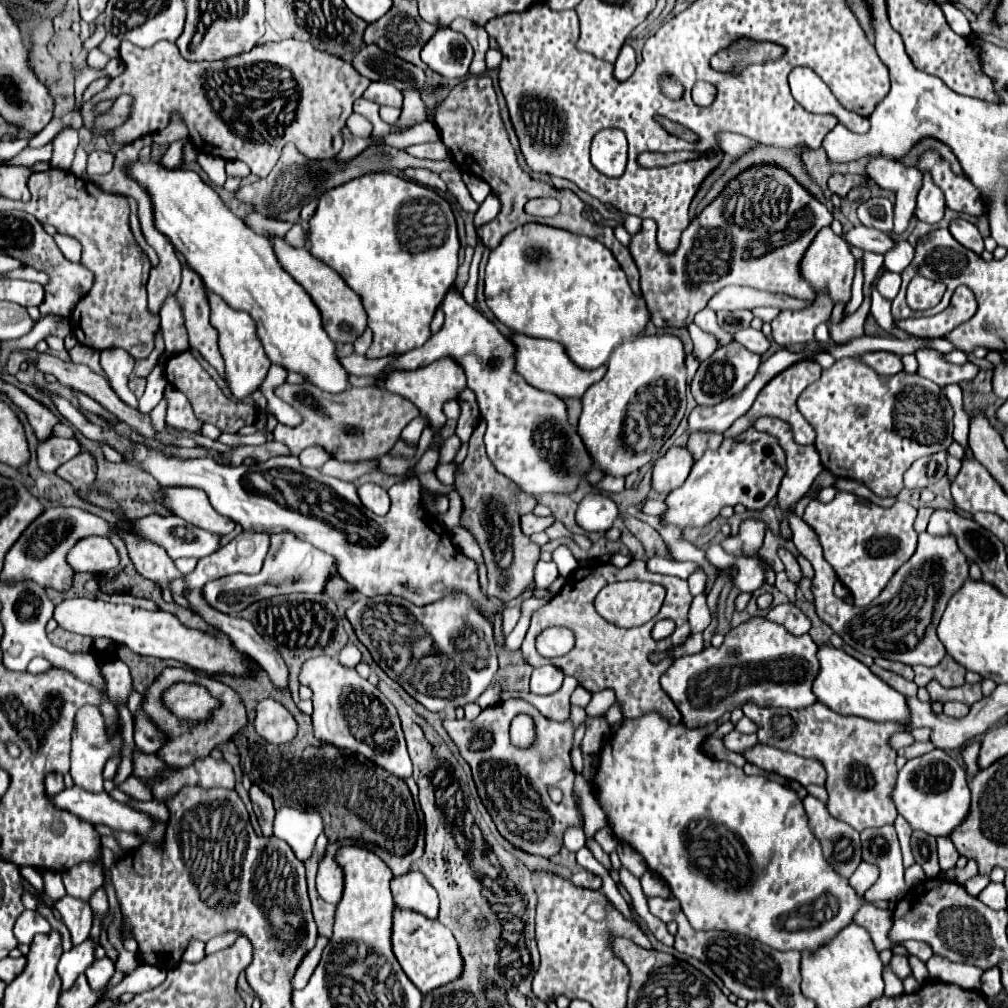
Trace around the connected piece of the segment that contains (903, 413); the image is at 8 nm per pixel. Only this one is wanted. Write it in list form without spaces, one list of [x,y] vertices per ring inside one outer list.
[[[841,358],[831,368],[823,370],[821,378],[803,390],[797,406],[817,432],[815,448],[823,466],[831,470],[835,478],[863,482],[881,498],[897,496],[903,490],[903,474],[917,458],[947,450],[953,442],[953,408],[935,382],[907,372],[899,372],[899,376],[881,376],[857,358]]]

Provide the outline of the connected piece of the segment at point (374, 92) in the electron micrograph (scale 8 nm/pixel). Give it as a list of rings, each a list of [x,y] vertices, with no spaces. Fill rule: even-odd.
[[[371,82],[363,98],[373,100],[379,106],[401,106],[403,102],[401,90],[397,90],[393,84],[387,84],[387,82]]]

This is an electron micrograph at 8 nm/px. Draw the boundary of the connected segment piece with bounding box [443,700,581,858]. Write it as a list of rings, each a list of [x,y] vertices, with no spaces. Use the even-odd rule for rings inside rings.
[[[507,700],[489,706],[473,722],[445,718],[443,728],[455,742],[461,758],[471,766],[477,794],[491,814],[499,834],[527,854],[553,858],[563,846],[565,828],[571,824],[581,826],[581,818],[571,796],[575,780],[569,758],[573,744],[571,722],[549,720],[525,700]],[[517,714],[527,714],[535,722],[537,736],[529,750],[517,748],[509,738],[511,720]],[[547,786],[563,790],[563,802],[553,804],[547,794]]]

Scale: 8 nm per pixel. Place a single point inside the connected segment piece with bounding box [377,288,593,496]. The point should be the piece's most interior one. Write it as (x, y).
(514, 411)

